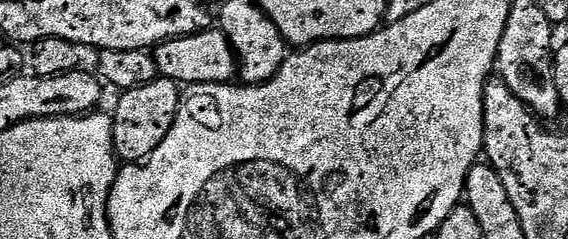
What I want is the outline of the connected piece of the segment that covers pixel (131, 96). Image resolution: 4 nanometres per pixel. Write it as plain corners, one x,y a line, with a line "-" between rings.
159,78
148,86
122,92
119,97
116,132
120,137
121,159
126,162
145,161
162,145
172,126
178,123
178,112
184,103
183,89
176,80

